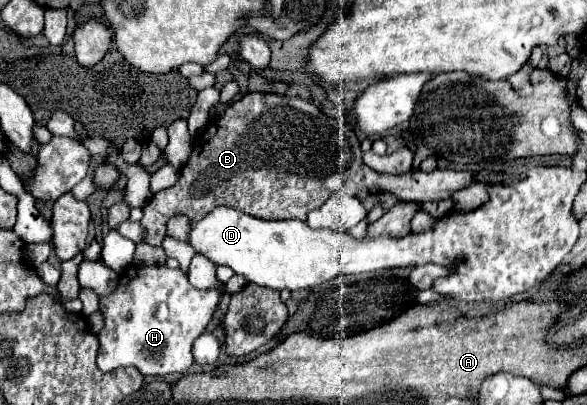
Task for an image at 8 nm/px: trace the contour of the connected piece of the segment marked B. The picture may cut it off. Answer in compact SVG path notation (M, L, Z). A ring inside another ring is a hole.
M250 93L250 95L244 95L242 99L234 101L226 111L224 115L214 121L200 137L198 141L194 143L194 149L192 149L192 155L188 159L188 163L182 167L182 173L180 173L180 181L170 187L170 189L164 189L160 193L154 193L154 197L150 199L150 203L144 207L144 217L142 217L142 227L146 229L146 243L150 245L160 245L164 235L166 235L166 221L176 215L176 213L184 213L188 215L190 221L200 221L202 217L206 217L208 211L212 211L214 207L218 205L226 205L226 207L232 207L232 209L238 209L242 213L248 213L252 217L258 217L258 219L300 219L300 221L306 221L306 215L308 211L312 209L318 209L322 207L328 197L334 193L334 191L346 191L350 195L356 195L360 189L378 189L380 193L394 193L400 201L446 201L446 199L452 199L456 191L462 191L466 187L470 187L472 183L476 183L474 179L474 173L472 171L452 171L452 169L436 169L436 171L430 171L430 173L424 173L424 171L408 171L408 173L402 173L402 175L384 175L384 173L376 173L372 171L368 165L364 165L362 161L362 151L360 151L360 139L356 137L356 133L350 129L348 123L336 119L336 117L328 117L324 115L316 105L312 105L310 101L306 99L300 99L300 97L288 97L288 95L274 95L274 93Z

